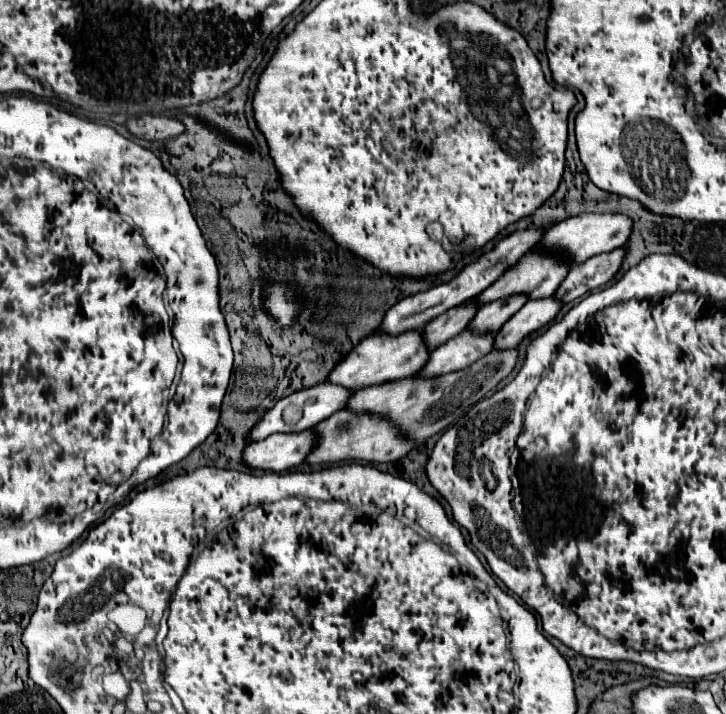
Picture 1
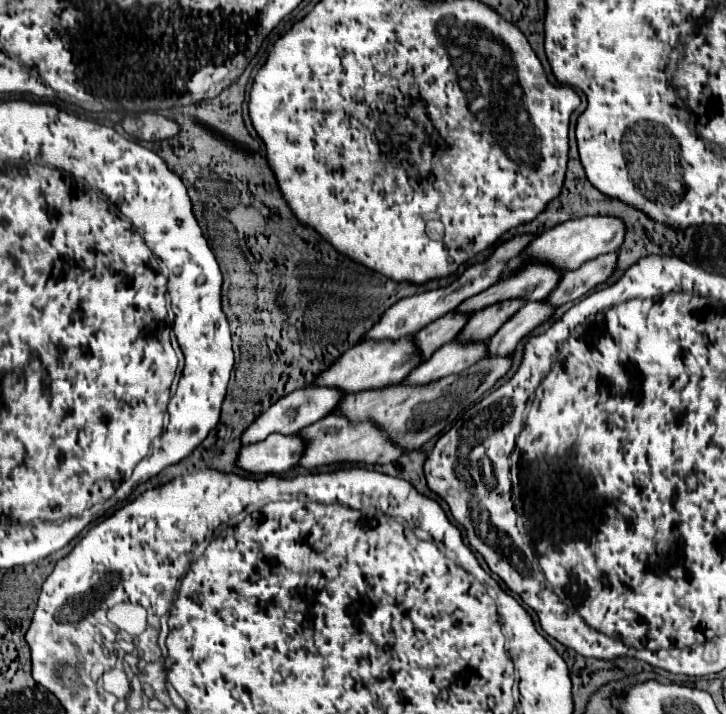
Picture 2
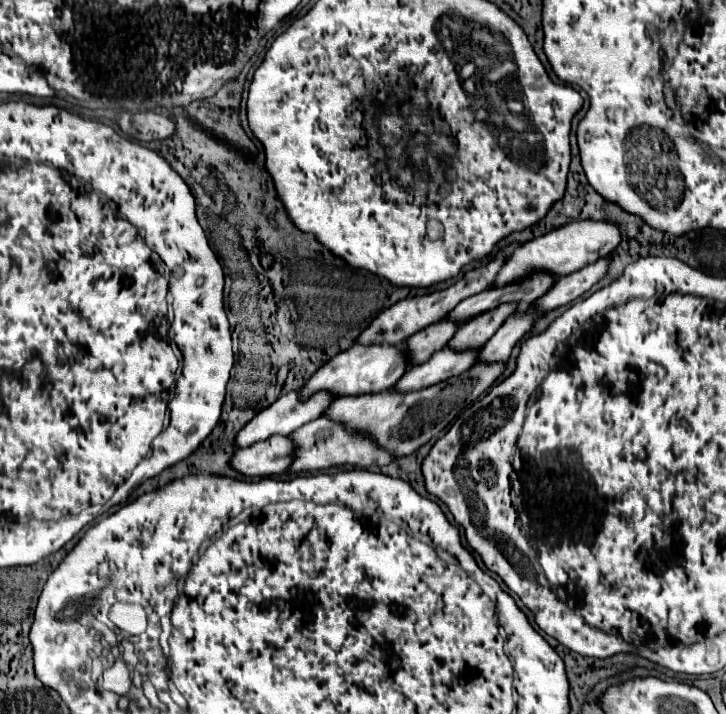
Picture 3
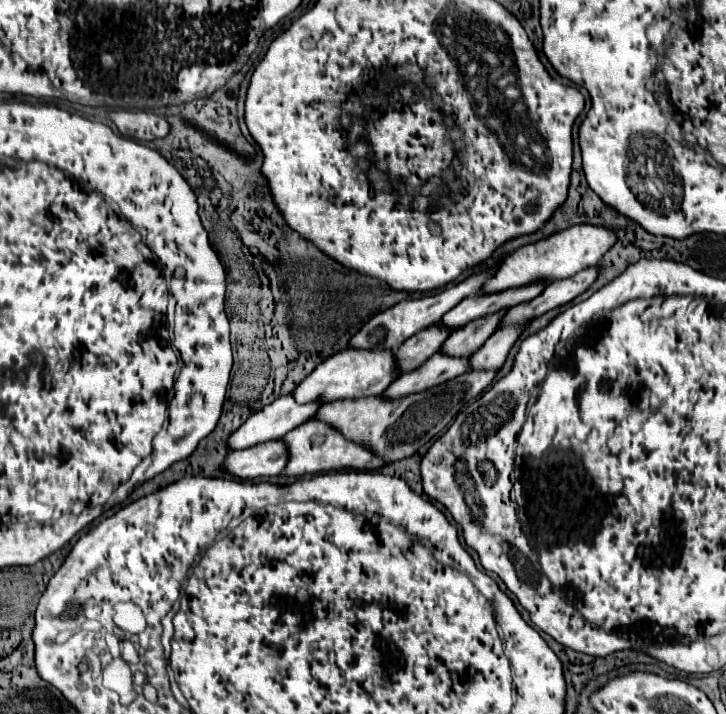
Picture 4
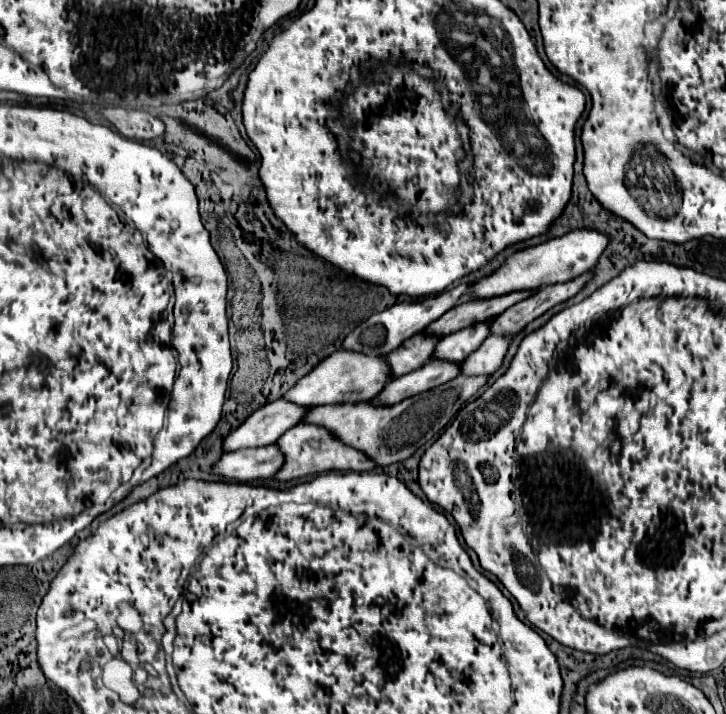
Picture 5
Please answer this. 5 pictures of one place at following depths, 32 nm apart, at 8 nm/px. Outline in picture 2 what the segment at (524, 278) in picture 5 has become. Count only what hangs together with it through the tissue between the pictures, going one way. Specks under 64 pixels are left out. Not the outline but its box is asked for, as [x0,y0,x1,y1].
[504,216,628,276]

